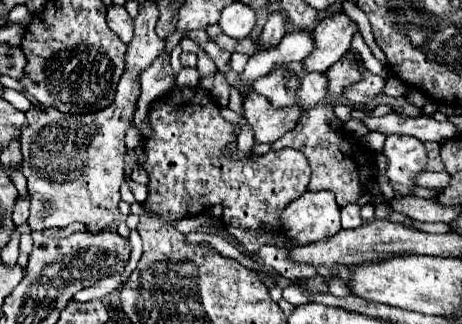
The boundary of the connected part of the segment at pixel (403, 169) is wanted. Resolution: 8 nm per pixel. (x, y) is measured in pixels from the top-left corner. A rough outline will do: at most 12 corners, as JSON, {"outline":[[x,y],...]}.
{"outline":[[386,136],[386,178],[410,196],[426,170],[426,148],[414,136]]}

